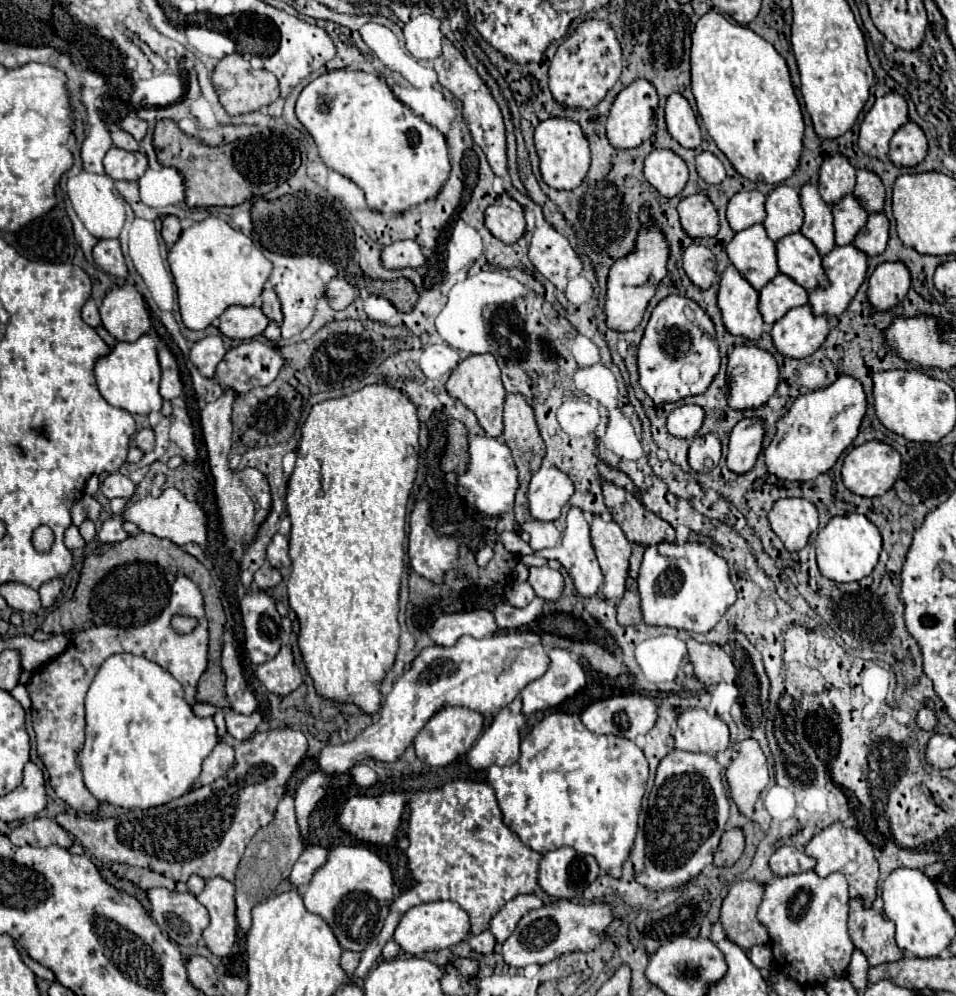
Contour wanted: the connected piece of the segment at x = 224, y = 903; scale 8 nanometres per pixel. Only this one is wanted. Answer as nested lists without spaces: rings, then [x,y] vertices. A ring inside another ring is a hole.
[[[212,878],[206,882],[198,902],[210,912],[210,926],[204,930],[204,942],[218,958],[230,954],[236,940],[236,916],[234,916],[234,884],[226,878]]]

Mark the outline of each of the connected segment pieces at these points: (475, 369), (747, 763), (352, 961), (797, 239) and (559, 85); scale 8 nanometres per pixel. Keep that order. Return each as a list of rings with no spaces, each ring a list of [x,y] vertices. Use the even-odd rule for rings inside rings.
[[[472,354],[464,358],[450,374],[450,380],[446,384],[448,392],[462,400],[478,418],[480,426],[486,430],[488,436],[500,438],[502,436],[502,410],[504,410],[504,400],[506,400],[506,390],[500,380],[500,368],[496,364],[496,358],[492,354]]]
[[[746,738],[740,744],[738,758],[732,760],[732,764],[726,770],[726,778],[730,784],[732,800],[740,808],[744,816],[752,816],[754,804],[760,796],[760,792],[768,786],[768,760],[754,738]]]
[[[346,950],[346,952],[342,954],[340,965],[342,966],[342,969],[351,976],[355,972],[358,962],[360,962],[360,952],[352,952],[352,950]]]
[[[794,232],[776,242],[778,268],[806,290],[826,288],[828,278],[822,266],[822,256],[804,234]]]
[[[584,20],[556,50],[550,62],[550,90],[566,108],[594,108],[618,82],[622,72],[622,48],[616,30],[606,20]]]

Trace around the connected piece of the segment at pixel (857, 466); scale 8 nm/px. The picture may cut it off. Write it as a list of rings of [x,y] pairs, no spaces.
[[[870,440],[852,448],[842,466],[842,478],[850,492],[858,496],[882,496],[900,474],[900,454],[892,446]]]

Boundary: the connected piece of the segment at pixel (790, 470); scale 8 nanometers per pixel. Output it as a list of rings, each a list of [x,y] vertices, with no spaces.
[[[840,376],[826,388],[798,396],[792,410],[776,424],[776,436],[764,452],[768,472],[784,480],[814,480],[828,472],[858,436],[864,414],[866,394],[860,380],[852,376]]]

